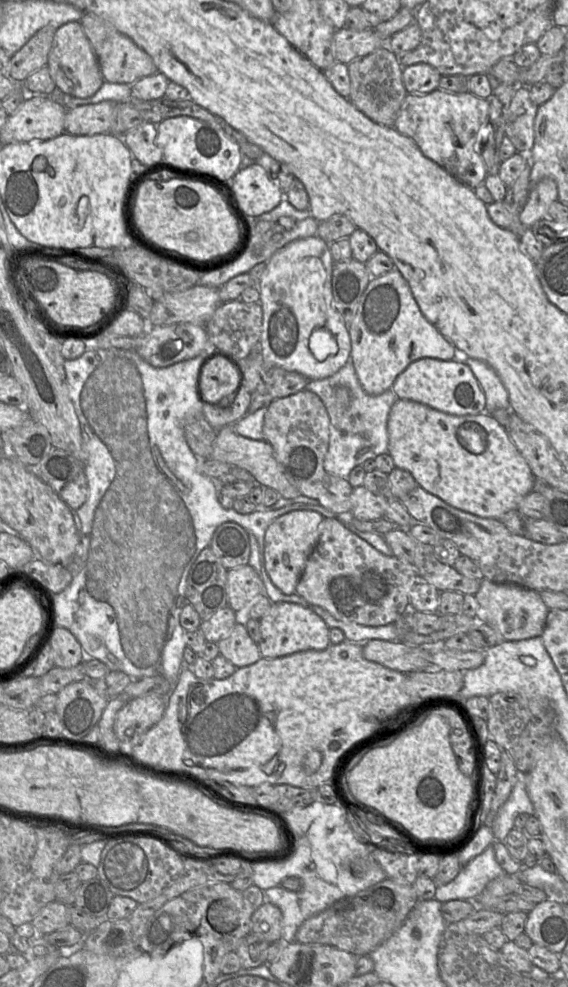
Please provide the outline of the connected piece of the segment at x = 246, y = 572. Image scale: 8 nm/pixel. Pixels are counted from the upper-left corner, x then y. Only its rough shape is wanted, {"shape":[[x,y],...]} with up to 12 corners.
{"shape":[[248,564],[227,574],[228,606],[246,609],[264,588]]}

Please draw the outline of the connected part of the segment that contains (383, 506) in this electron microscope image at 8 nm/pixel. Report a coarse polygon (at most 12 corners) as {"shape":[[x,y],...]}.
{"shape":[[363,485],[350,497],[351,515],[358,520],[385,518],[389,499]]}

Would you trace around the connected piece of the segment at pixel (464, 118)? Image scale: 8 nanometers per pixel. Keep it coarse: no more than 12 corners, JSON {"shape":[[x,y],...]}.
{"shape":[[409,94],[393,127],[474,189],[490,103]]}

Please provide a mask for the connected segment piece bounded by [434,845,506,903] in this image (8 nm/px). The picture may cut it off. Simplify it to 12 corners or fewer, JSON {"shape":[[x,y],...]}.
{"shape":[[491,845],[463,866],[434,899],[474,900],[504,874]]}

